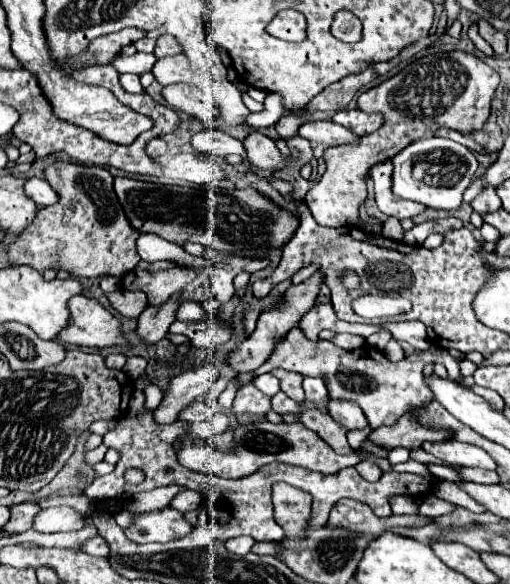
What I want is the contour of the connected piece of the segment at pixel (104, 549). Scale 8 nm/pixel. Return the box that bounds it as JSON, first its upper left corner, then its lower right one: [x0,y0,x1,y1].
[82,536,108,556]

